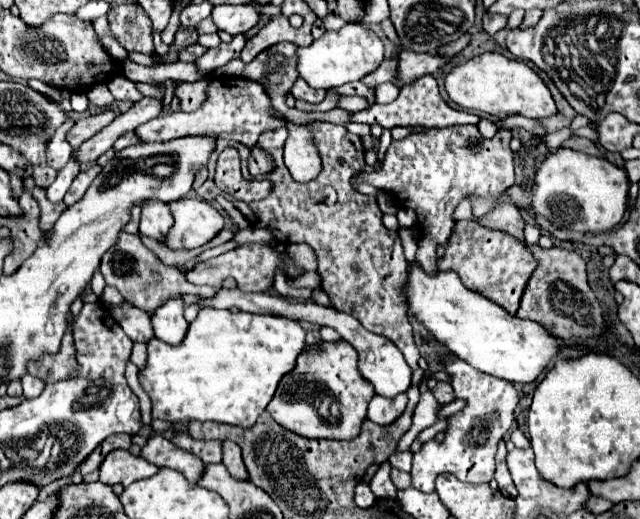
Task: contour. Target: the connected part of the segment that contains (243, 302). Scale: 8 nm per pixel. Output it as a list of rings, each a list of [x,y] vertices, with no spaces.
[[[220,289],[214,297],[206,299],[206,297],[196,297],[196,295],[186,295],[184,297],[184,307],[188,305],[198,305],[200,309],[204,307],[212,307],[212,309],[240,309],[240,311],[248,311],[248,313],[272,313],[272,315],[282,315],[294,321],[308,321],[308,323],[316,323],[316,325],[328,325],[332,329],[336,329],[344,341],[348,341],[356,351],[358,351],[358,371],[360,375],[372,383],[376,395],[382,397],[396,397],[398,393],[406,391],[410,387],[410,375],[412,369],[408,367],[408,363],[404,361],[404,355],[398,351],[398,347],[388,341],[382,335],[370,333],[366,331],[354,317],[350,317],[348,313],[336,311],[332,307],[322,307],[314,301],[290,301],[286,297],[280,297],[276,293],[242,293],[240,289]]]

